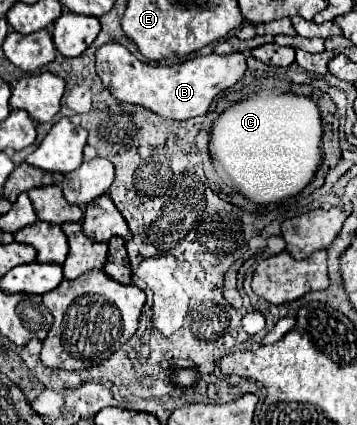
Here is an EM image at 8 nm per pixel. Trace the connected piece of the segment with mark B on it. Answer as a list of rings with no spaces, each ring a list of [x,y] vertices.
[[[104,44],[96,52],[96,72],[102,84],[116,96],[120,102],[138,104],[154,110],[156,114],[170,120],[188,120],[200,114],[206,114],[212,98],[230,86],[234,86],[246,72],[246,58],[240,52],[218,56],[196,56],[182,64],[158,66],[140,62],[126,46],[122,44]]]

